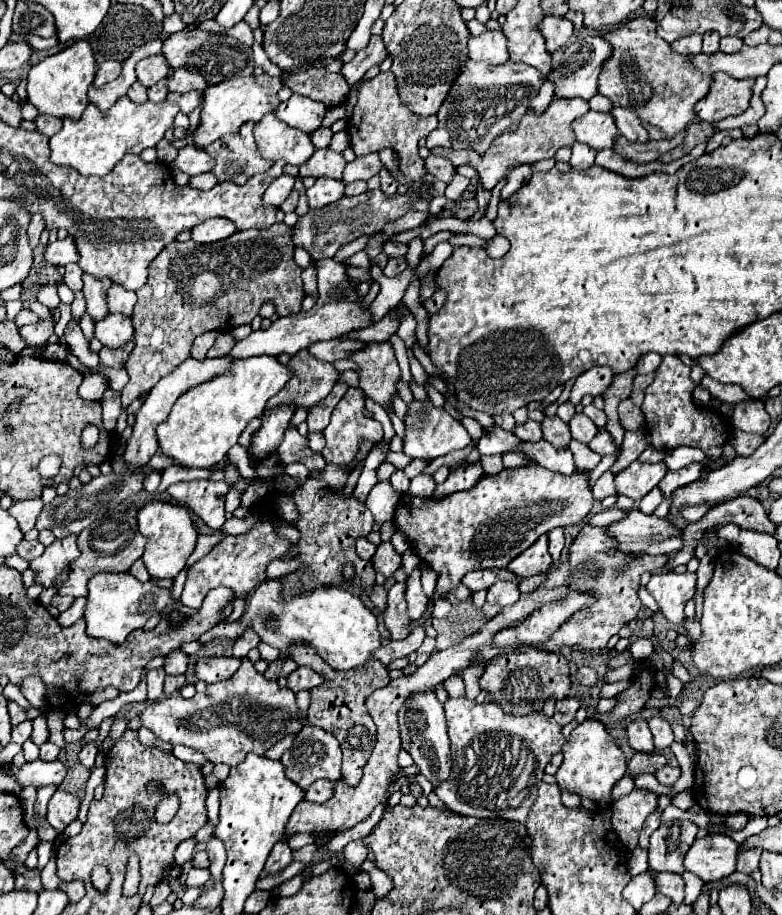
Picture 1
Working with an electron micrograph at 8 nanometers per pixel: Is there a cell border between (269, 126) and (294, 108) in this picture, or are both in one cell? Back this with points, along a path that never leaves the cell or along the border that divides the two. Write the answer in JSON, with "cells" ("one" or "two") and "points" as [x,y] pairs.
{"cells":"two","points":[[273,113],[277,119],[282,120],[288,126],[297,128],[299,131],[310,135]]}

